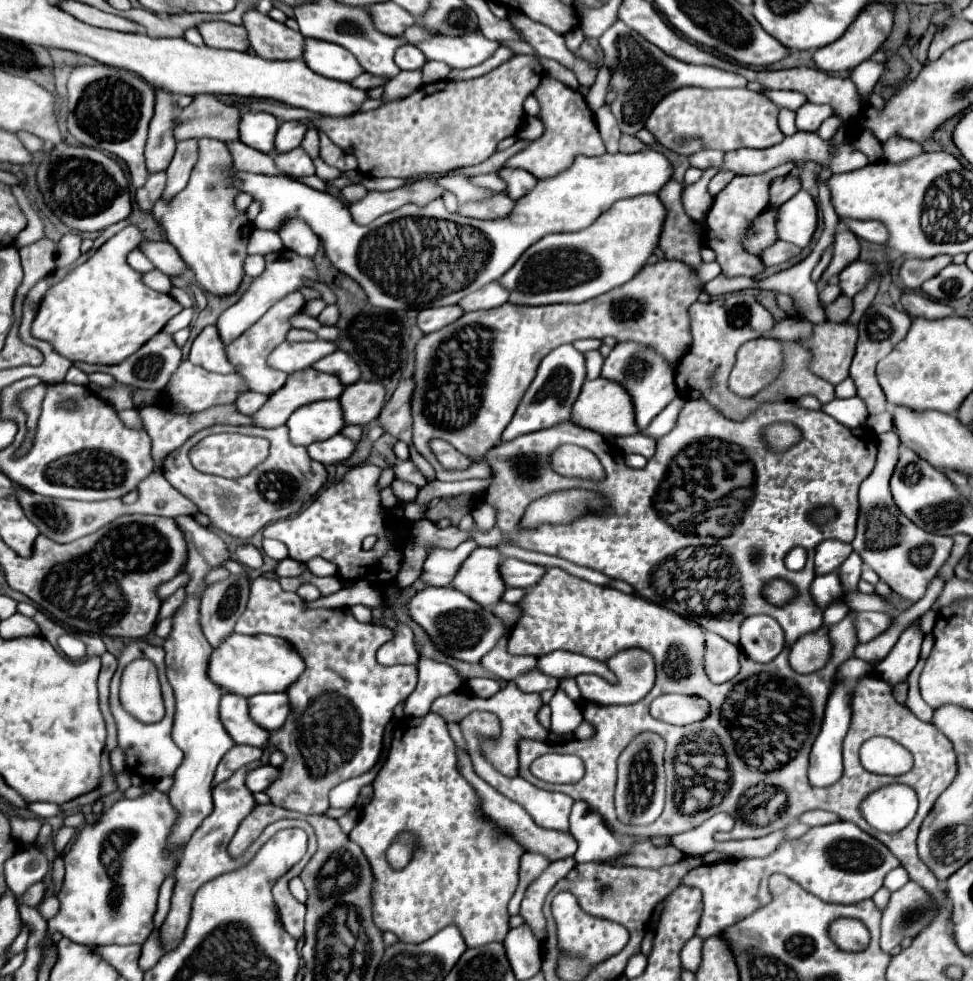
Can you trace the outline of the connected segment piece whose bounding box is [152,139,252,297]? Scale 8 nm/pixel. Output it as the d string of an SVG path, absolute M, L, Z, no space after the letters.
M200 139L200 157L190 175L188 187L182 189L182 193L176 193L168 203L158 199L152 209L154 219L162 225L168 241L194 271L198 283L222 297L234 293L244 277L242 263L252 233L252 223L248 221L246 211L238 211L234 205L238 189L226 185L226 177L230 177L226 169L232 169L228 145L216 139Z

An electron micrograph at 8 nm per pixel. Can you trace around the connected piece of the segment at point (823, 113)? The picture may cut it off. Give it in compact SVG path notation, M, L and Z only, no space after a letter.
M805 103L796 112L796 127L799 131L816 132L821 123L833 115L829 105Z

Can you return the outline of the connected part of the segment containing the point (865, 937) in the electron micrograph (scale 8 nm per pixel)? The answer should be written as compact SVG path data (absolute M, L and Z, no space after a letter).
M838 919L830 925L830 937L844 951L862 951L870 941L868 929L856 919Z

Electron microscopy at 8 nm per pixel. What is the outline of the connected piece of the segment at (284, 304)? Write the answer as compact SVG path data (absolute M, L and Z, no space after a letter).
M292 293L286 299L282 299L280 303L276 303L274 307L270 307L250 329L246 329L246 333L242 333L240 337L236 337L234 341L228 343L226 347L226 355L228 361L236 367L236 371L246 377L248 389L261 394L270 395L276 392L284 385L286 381L286 373L274 371L274 369L266 369L266 357L270 355L270 351L280 345L286 339L286 333L292 329L290 325L290 317L296 315L298 311L302 311L306 299L302 293Z

